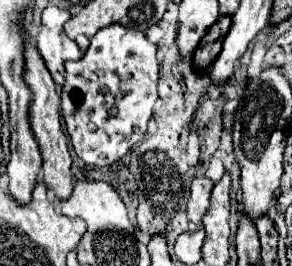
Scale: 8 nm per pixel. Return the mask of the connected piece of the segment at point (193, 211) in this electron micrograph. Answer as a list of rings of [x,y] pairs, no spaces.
[[[196,178],[192,182],[192,188],[190,188],[190,198],[188,198],[188,220],[198,224],[200,226],[200,220],[202,216],[206,214],[208,210],[208,204],[210,204],[210,192],[212,192],[212,186],[214,182],[210,178]]]

